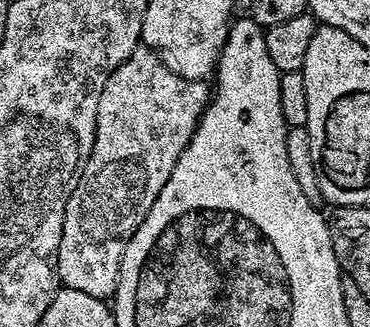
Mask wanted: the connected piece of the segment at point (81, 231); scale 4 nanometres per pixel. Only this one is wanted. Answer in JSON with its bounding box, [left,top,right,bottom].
[58,47,212,299]

